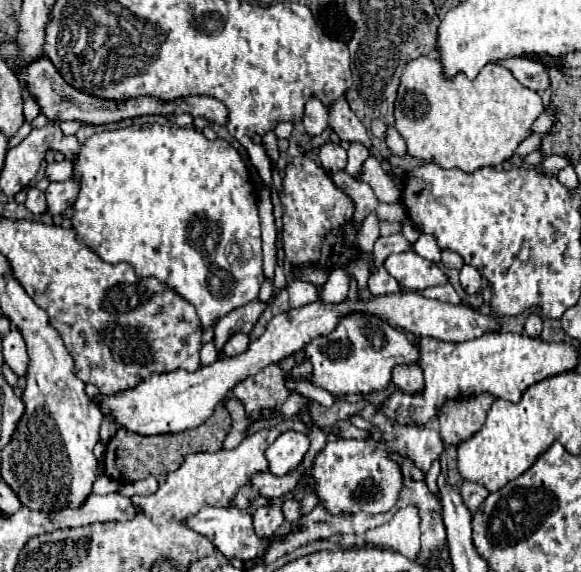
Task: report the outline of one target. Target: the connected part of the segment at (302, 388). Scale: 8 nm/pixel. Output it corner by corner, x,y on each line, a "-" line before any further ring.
288,379
287,387
289,387
293,393
304,395
325,407
331,407
335,401
335,398
329,392
313,385
309,381
293,381
292,379

